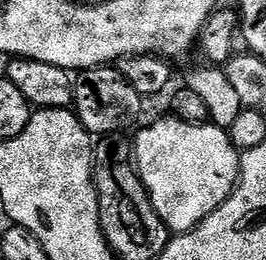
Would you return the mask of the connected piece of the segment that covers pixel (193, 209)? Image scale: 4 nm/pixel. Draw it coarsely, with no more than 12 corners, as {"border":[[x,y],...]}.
{"border":[[158,119],[134,166],[182,235],[228,201],[242,160],[227,128]]}

